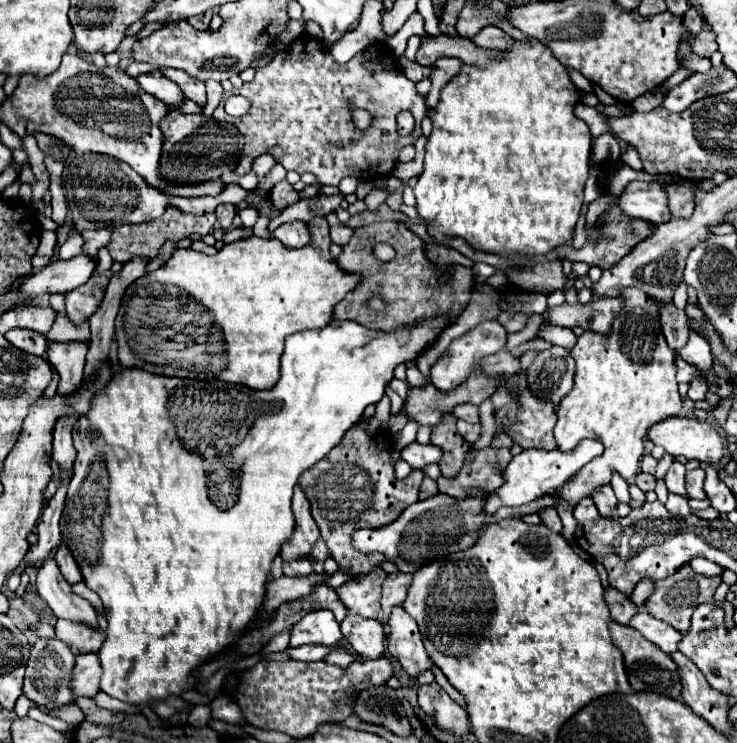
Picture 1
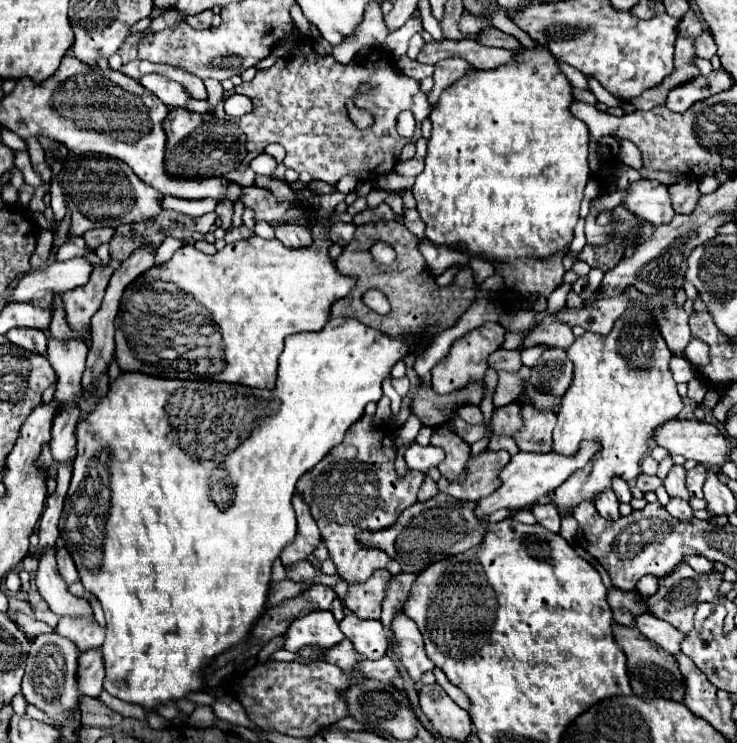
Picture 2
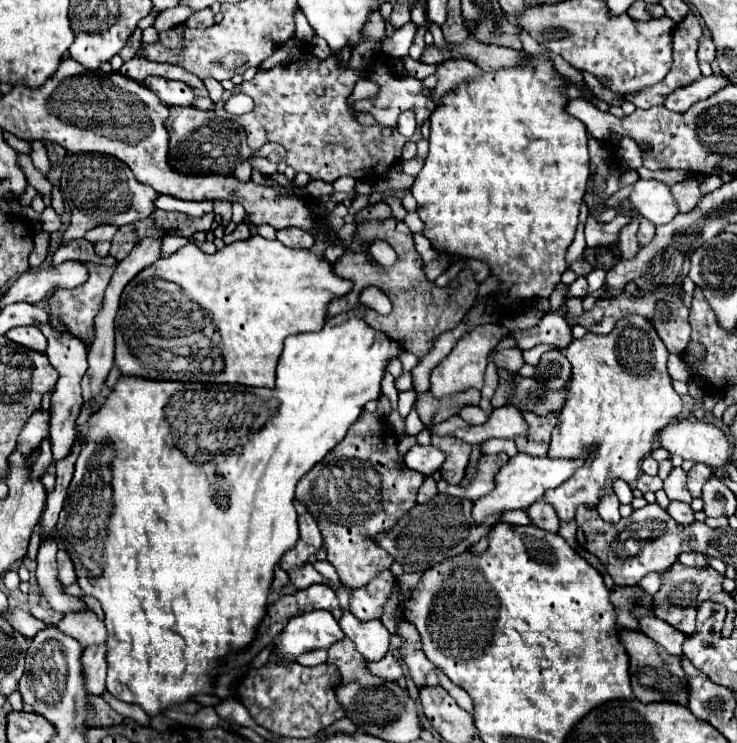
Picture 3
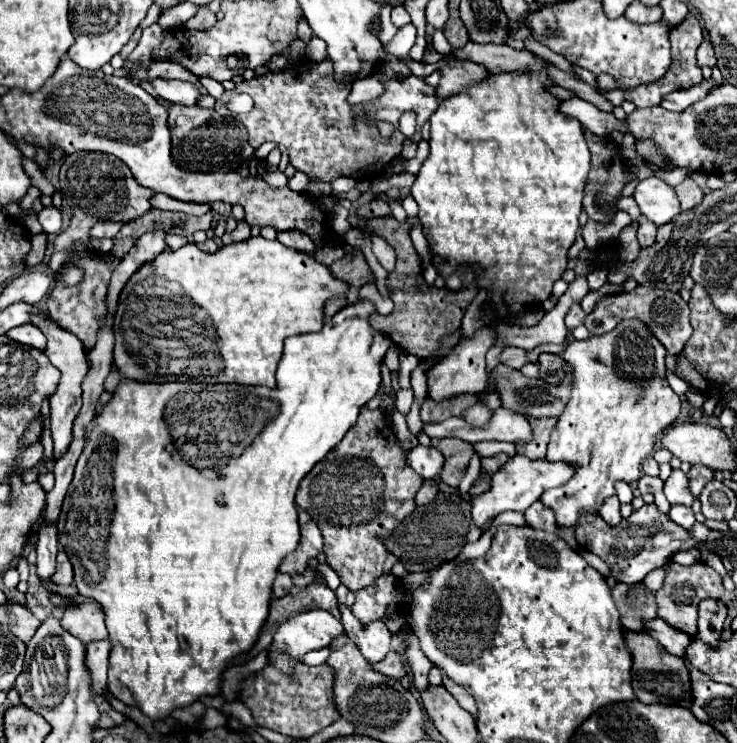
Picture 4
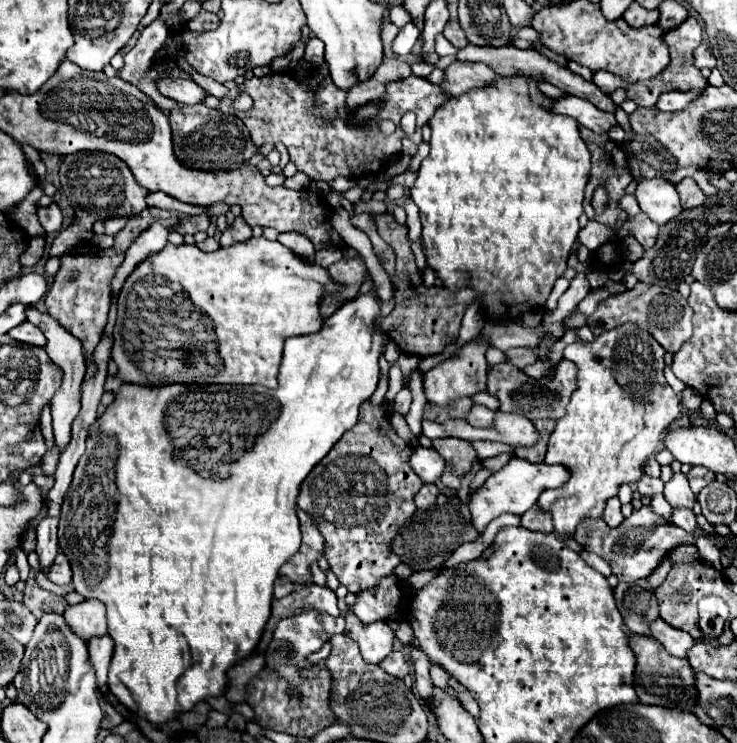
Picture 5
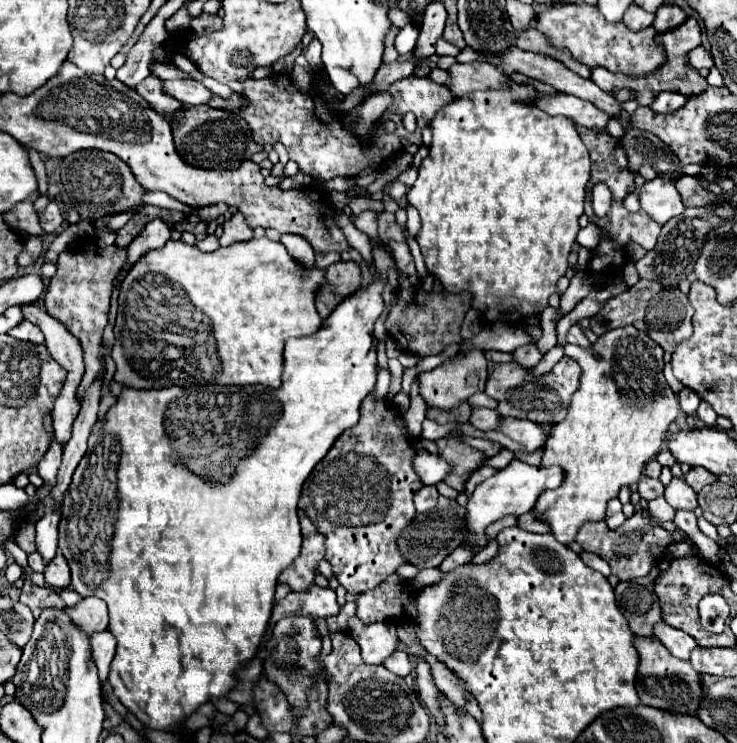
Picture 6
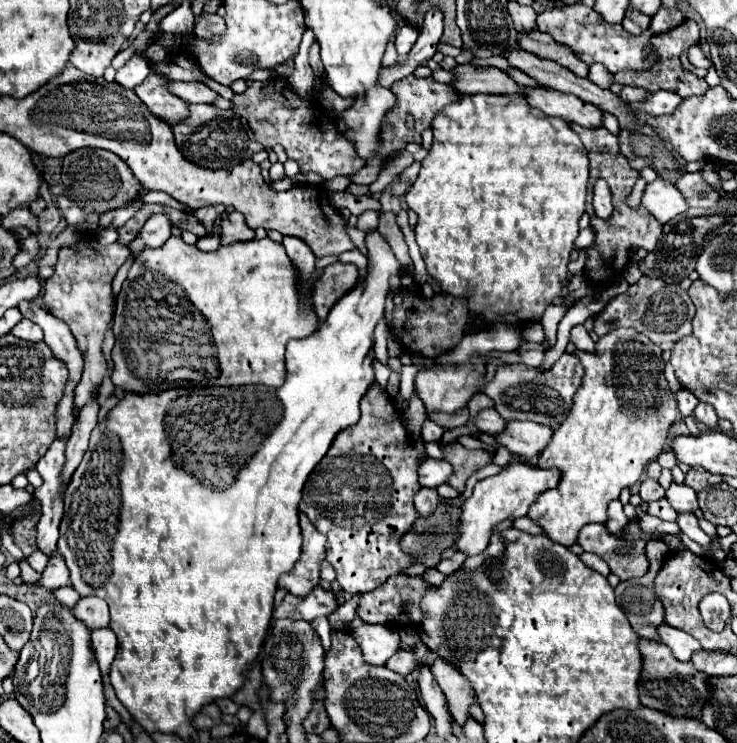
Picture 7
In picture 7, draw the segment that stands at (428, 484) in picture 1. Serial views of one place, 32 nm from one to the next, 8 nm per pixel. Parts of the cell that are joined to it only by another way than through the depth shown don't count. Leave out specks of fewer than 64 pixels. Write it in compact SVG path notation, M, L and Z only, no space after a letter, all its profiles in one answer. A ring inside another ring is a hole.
M422 488L422 490L416 494L416 498L414 498L416 512L418 512L422 518L430 516L430 514L438 508L438 500L440 500L440 496L438 496L438 492L436 492L434 488Z

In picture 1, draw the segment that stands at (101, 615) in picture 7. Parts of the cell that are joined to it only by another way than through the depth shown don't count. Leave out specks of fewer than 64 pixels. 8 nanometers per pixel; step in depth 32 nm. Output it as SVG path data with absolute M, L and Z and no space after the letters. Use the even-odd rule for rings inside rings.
M58 620L56 636L72 644L72 652L76 654L98 652L104 642L104 630L92 628L84 622L72 622L72 620Z

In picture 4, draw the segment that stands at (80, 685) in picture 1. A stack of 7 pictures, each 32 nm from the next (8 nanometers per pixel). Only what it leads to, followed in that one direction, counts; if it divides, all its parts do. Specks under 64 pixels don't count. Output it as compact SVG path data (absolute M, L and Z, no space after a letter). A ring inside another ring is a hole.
M96 640L86 646L88 652L88 668L92 668L92 684L96 684L96 694L106 690L106 672L108 672L108 658L110 658L110 640Z

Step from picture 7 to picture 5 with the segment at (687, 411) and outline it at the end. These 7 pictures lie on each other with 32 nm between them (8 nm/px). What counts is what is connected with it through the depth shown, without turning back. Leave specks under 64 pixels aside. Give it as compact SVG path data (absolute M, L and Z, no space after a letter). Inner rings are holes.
M688 387L682 392L681 401L685 409L697 411L704 399L694 389Z

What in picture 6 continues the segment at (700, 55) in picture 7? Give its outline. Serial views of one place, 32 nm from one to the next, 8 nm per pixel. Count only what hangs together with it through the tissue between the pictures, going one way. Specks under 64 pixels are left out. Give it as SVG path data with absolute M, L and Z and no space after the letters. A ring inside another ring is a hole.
M703 45L696 47L689 53L689 63L697 70L714 66L712 56L704 50Z

